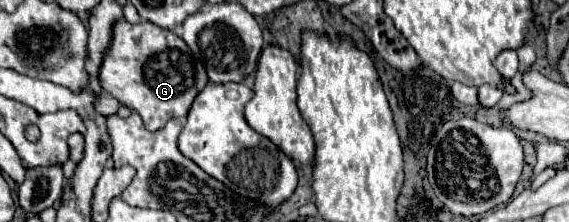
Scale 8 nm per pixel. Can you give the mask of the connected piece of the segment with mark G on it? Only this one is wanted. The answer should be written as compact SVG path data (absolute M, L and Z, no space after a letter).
M123 18L113 24L111 42L99 66L99 84L121 106L135 110L147 130L161 130L167 120L187 116L195 96L207 82L209 78L201 60L193 58L189 46L173 32L151 22L129 24Z

